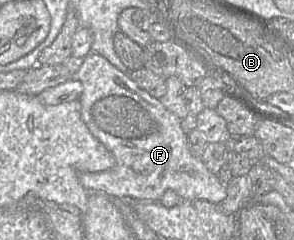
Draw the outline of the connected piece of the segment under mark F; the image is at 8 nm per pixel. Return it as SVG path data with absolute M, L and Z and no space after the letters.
M90 52L84 58L80 69L71 74L70 79L81 81L83 85L79 97L83 121L115 158L115 165L109 170L79 174L79 182L87 191L125 200L159 201L165 191L172 190L183 200L204 200L217 206L224 201L227 187L219 182L218 176L210 172L200 158L192 155L188 146L188 135L181 127L182 119L169 111L161 100L141 89L128 74L95 52Z

